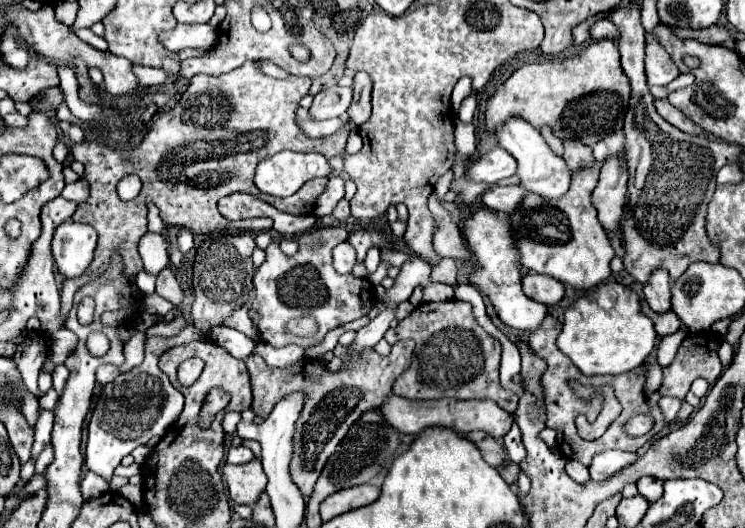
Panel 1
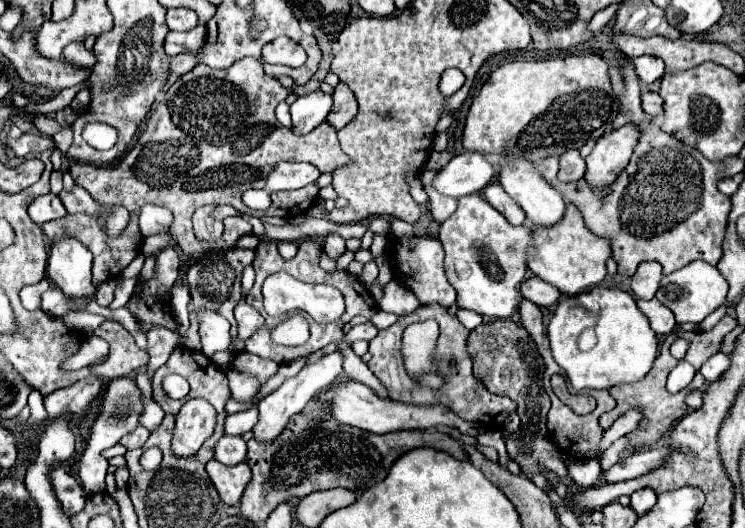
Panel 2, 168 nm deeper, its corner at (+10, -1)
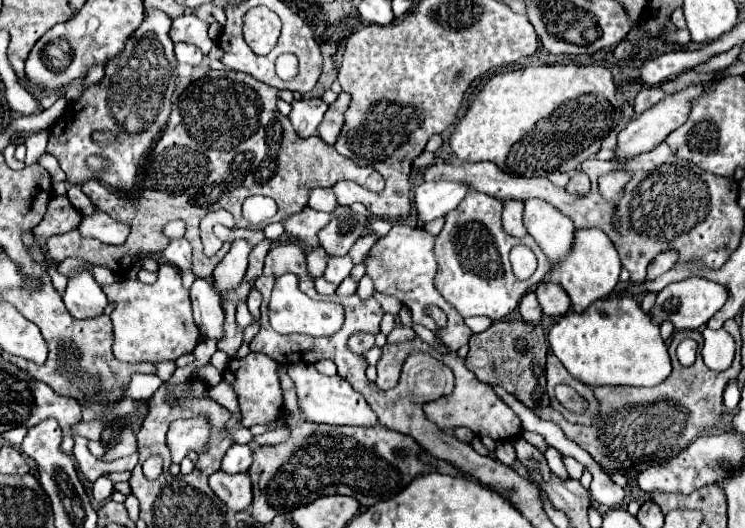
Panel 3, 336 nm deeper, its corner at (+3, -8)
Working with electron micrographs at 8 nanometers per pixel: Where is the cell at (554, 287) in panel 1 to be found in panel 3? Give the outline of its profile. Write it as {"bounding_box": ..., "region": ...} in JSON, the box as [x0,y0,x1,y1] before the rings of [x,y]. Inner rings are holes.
{"bounding_box":[535,281,571,317],"region":[[[541,281],[537,285],[535,293],[539,297],[539,305],[541,305],[541,309],[543,309],[545,315],[563,317],[569,311],[569,307],[571,307],[567,291],[563,291],[563,287],[559,287],[557,283]]]}

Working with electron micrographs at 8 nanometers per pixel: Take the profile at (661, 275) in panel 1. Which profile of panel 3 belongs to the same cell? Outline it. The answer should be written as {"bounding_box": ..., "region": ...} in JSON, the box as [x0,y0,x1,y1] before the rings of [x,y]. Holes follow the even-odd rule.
{"bounding_box":[647,251,677,281],"region":[[[663,251],[663,253],[659,253],[659,255],[653,259],[653,263],[651,263],[649,271],[647,271],[647,279],[649,279],[649,281],[657,279],[657,277],[663,275],[665,271],[669,271],[675,263],[677,263],[675,251]]]}

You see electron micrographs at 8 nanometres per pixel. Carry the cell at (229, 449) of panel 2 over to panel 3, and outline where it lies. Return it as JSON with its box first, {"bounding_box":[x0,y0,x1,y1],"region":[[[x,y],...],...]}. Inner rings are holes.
{"bounding_box":[221,445,253,473],"region":[[[231,445],[223,457],[221,469],[225,473],[243,473],[249,471],[253,463],[253,447],[251,445]]]}

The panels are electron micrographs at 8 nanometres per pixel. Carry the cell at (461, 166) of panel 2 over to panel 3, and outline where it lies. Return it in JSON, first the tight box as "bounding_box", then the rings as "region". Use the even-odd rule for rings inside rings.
{"bounding_box":[413,181,469,223],"region":[[[449,181],[421,183],[419,187],[415,187],[415,195],[413,195],[419,221],[427,223],[447,215],[461,203],[467,191],[469,187],[463,183],[449,183]]]}

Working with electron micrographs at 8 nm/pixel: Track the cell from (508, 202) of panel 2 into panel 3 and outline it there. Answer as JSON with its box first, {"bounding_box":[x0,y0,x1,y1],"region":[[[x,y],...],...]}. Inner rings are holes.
{"bounding_box":[503,201,527,237],"region":[[[505,201],[503,203],[503,229],[513,237],[525,237],[527,229],[523,225],[523,203],[521,201]]]}

